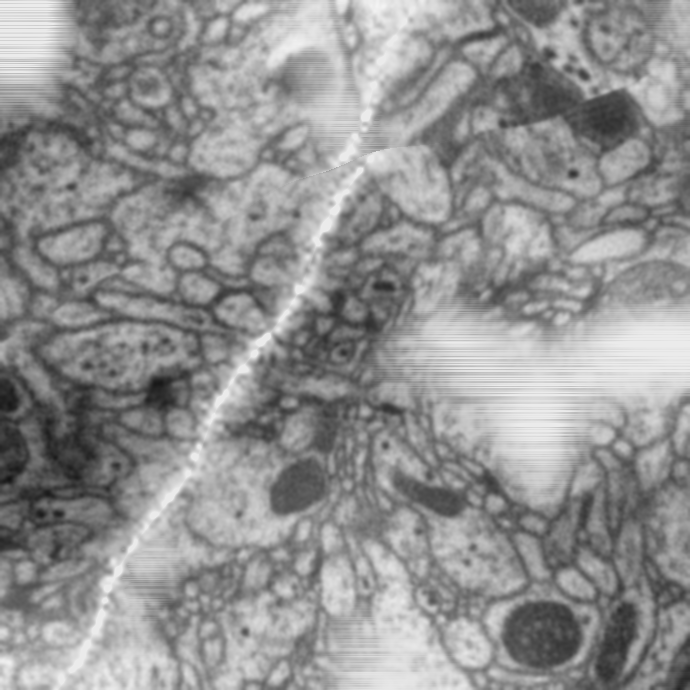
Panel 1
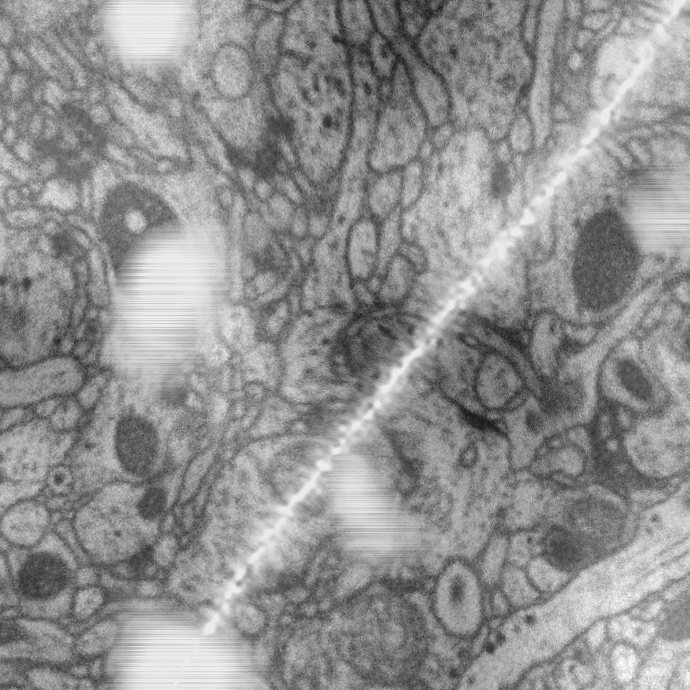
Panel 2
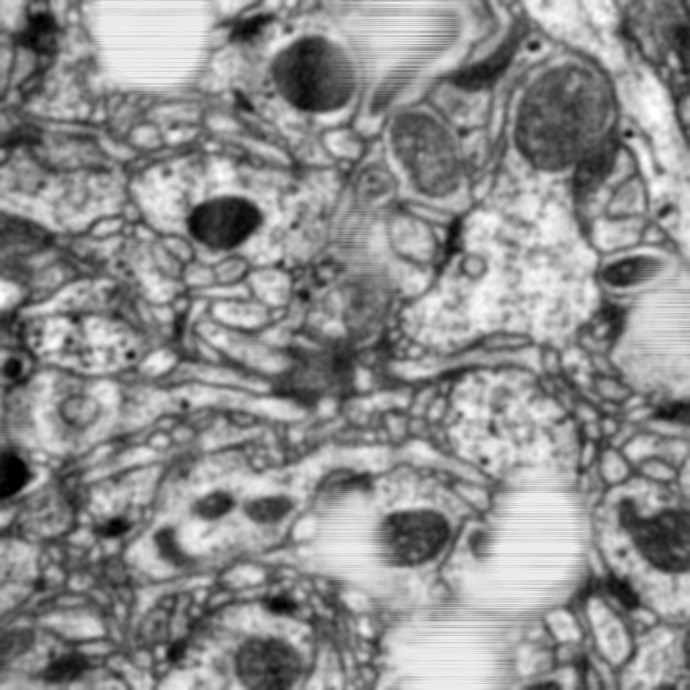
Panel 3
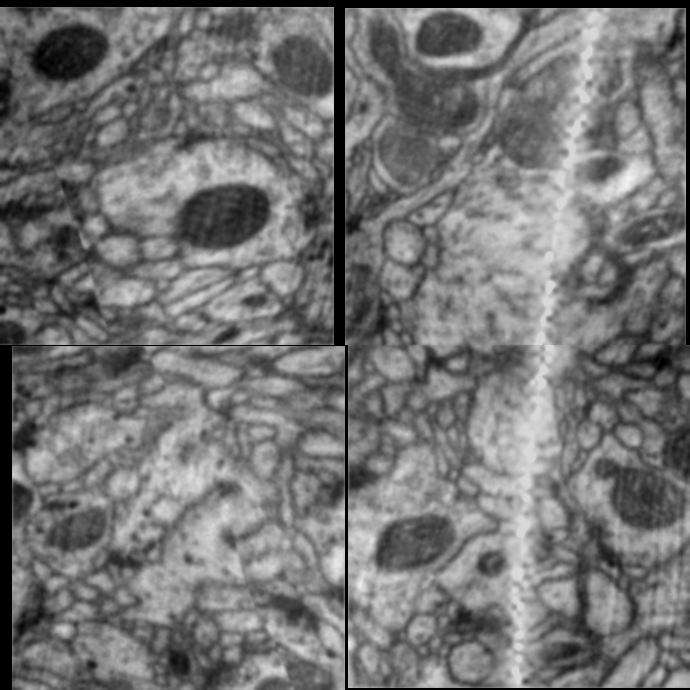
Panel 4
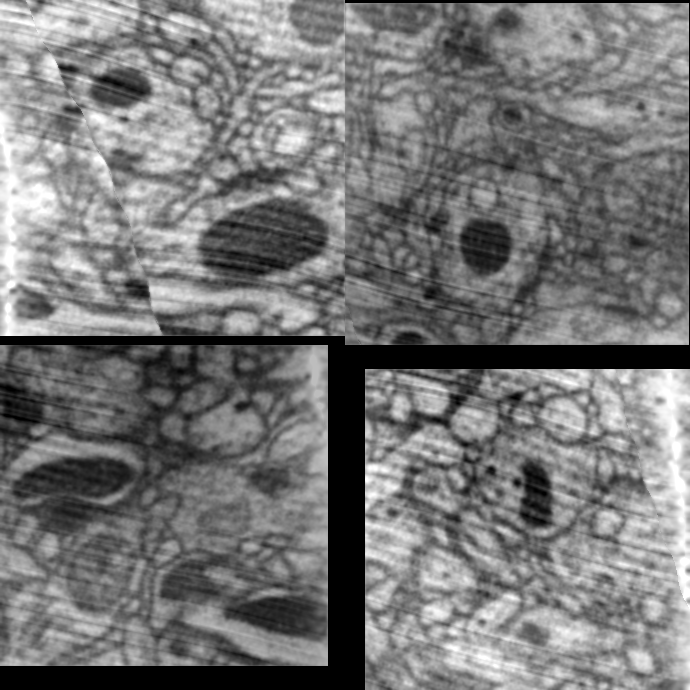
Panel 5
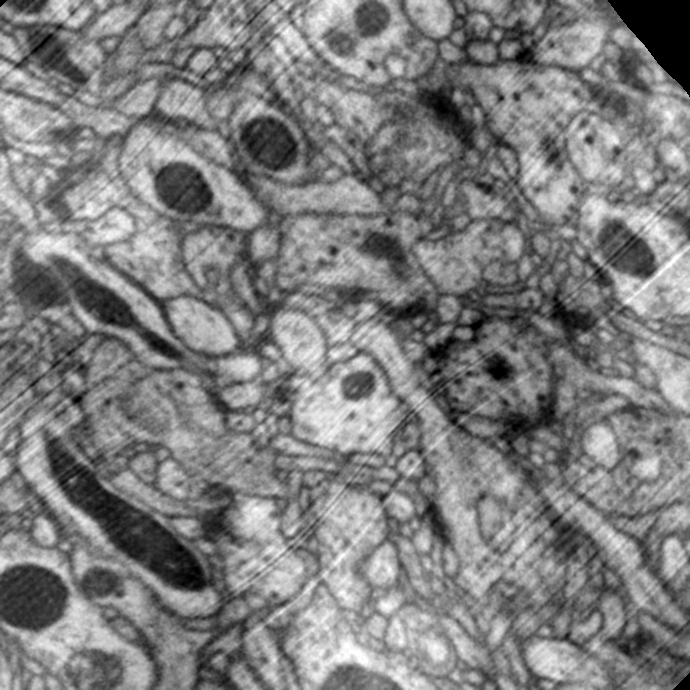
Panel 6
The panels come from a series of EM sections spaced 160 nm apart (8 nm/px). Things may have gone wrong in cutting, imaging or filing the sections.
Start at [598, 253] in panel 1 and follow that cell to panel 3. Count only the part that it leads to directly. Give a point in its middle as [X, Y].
[630, 272]

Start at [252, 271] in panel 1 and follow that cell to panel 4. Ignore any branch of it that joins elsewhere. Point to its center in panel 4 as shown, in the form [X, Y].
[286, 278]

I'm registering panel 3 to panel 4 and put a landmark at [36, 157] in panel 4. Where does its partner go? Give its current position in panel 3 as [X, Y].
[58, 121]

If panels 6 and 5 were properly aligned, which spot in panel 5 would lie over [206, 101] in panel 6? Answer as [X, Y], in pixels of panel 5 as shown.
[451, 643]

